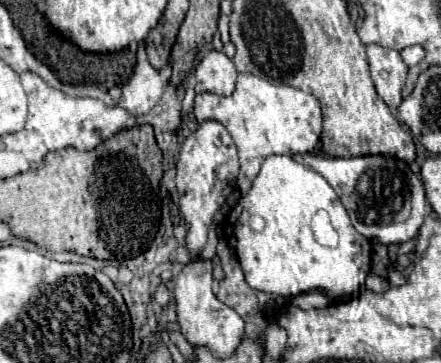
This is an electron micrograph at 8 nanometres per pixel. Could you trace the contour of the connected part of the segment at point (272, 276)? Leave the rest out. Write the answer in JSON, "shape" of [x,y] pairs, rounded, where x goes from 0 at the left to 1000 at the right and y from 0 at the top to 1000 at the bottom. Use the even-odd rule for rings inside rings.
{"shape":[[[621,424],[599,441],[567,523],[519,587],[508,650],[540,705],[562,788],[590,804],[671,815],[703,799],[735,799],[744,821],[762,826],[812,804],[839,744],[844,678],[832,656],[803,634],[789,584],[753,512],[721,474],[694,463],[653,424]],[[580,590],[599,606],[594,639],[576,634]]]}

